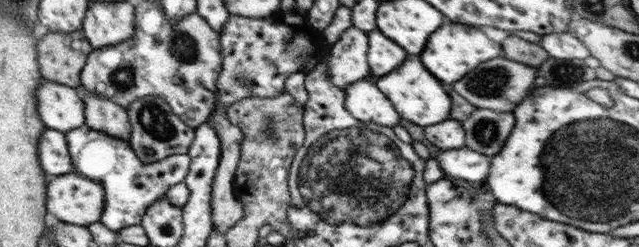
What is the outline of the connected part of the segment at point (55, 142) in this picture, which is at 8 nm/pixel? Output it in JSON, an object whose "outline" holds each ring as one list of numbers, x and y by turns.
{"outline":[[45,127,39,139,39,156,45,171,51,176,73,172,65,133]]}

